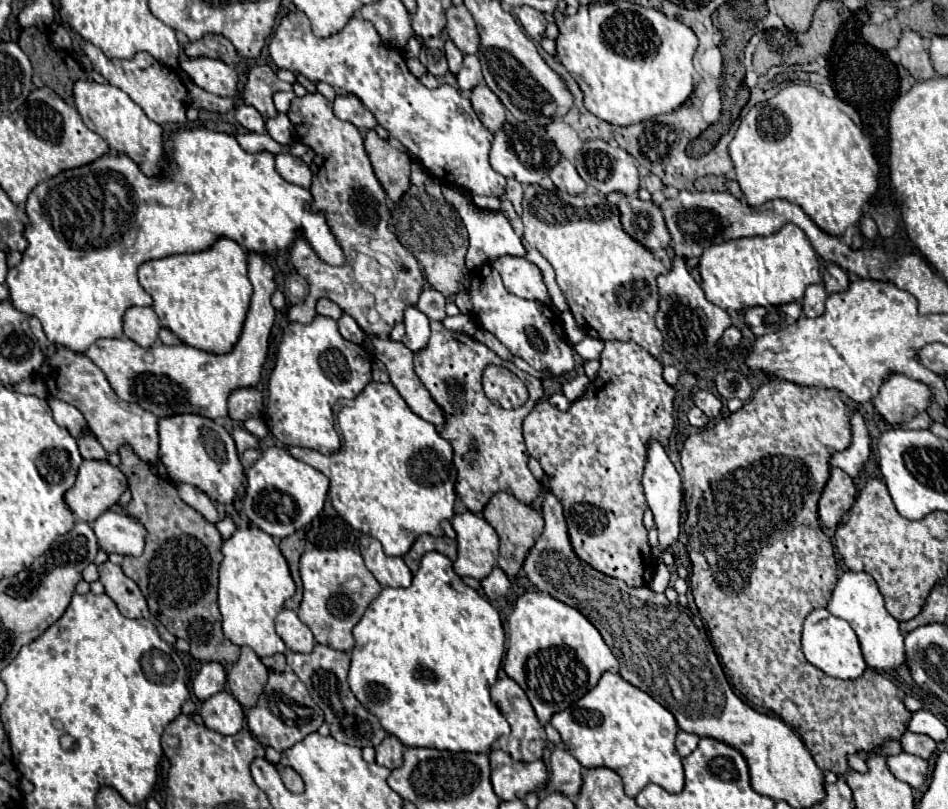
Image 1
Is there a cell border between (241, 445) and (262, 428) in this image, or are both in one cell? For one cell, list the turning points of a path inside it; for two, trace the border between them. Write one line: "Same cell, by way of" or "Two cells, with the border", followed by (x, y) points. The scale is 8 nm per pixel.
Two cells, with the border (241, 424), (244, 429), (249, 431), (249, 433), (255, 435), (255, 437), (257, 437), (261, 442)

